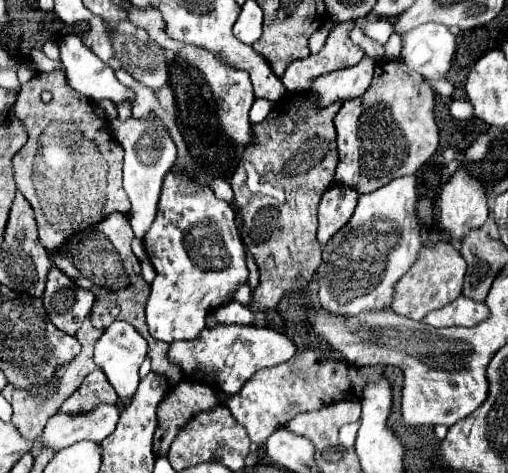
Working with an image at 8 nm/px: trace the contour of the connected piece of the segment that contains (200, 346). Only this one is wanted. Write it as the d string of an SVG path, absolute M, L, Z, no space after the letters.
M213 326L205 328L195 340L179 340L169 348L169 360L183 368L185 378L213 386L225 394L237 394L243 384L261 368L271 368L287 362L297 352L295 344L281 332L273 328L255 328L255 326Z

